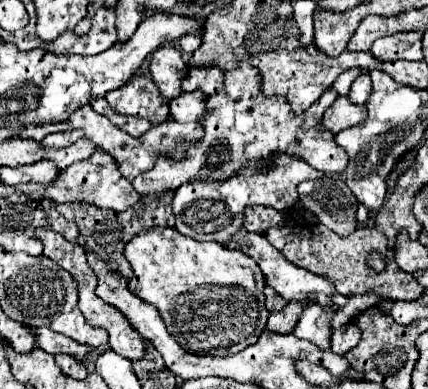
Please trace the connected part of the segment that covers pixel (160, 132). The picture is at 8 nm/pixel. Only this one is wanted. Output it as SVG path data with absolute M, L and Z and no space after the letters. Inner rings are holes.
M83 105L81 109L73 111L71 117L67 121L61 121L59 125L25 125L23 131L17 133L17 137L21 139L33 139L33 141L43 141L49 133L57 133L57 131L69 131L69 129L83 129L83 133L87 137L93 137L95 145L101 145L101 149L105 149L109 155L113 155L117 159L117 165L119 165L119 171L121 175L127 179L127 181L133 181L137 175L153 169L155 161L161 157L161 153L169 159L183 159L185 153L187 153L187 147L195 145L197 141L201 141L203 137L203 125L201 123L177 123L173 119L169 121L163 121L161 125L155 125L151 127L145 135L141 137L129 137L125 131L117 129L105 115L99 115L95 113L89 105Z

